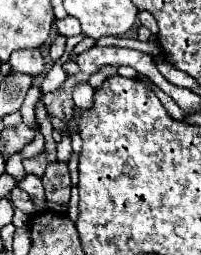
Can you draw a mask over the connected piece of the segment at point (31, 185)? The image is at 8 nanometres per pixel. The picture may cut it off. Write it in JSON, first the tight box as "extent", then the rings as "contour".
{"extent":[19,175,47,211],"contour":[[[27,175],[27,177],[25,177],[21,183],[19,183],[19,187],[21,187],[23,191],[27,191],[29,199],[35,203],[35,207],[37,207],[39,211],[45,211],[45,209],[47,209],[45,189],[43,189],[43,183],[41,183],[41,179],[39,179],[39,177]]]}

